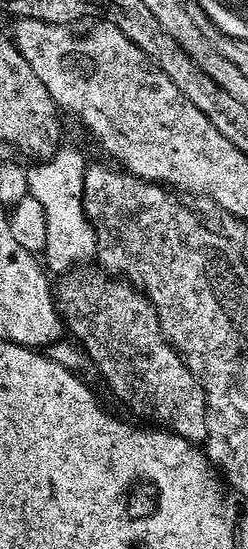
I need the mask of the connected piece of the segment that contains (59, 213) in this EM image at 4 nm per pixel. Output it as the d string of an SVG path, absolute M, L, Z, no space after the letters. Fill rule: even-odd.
M68 145L62 146L44 161L37 161L28 168L28 194L43 205L47 223L47 241L43 250L43 263L54 276L60 277L80 268L97 253L97 238L93 226L83 209L81 194L85 180L87 160ZM45 257L45 259L44 259ZM53 271L54 272L53 272Z

